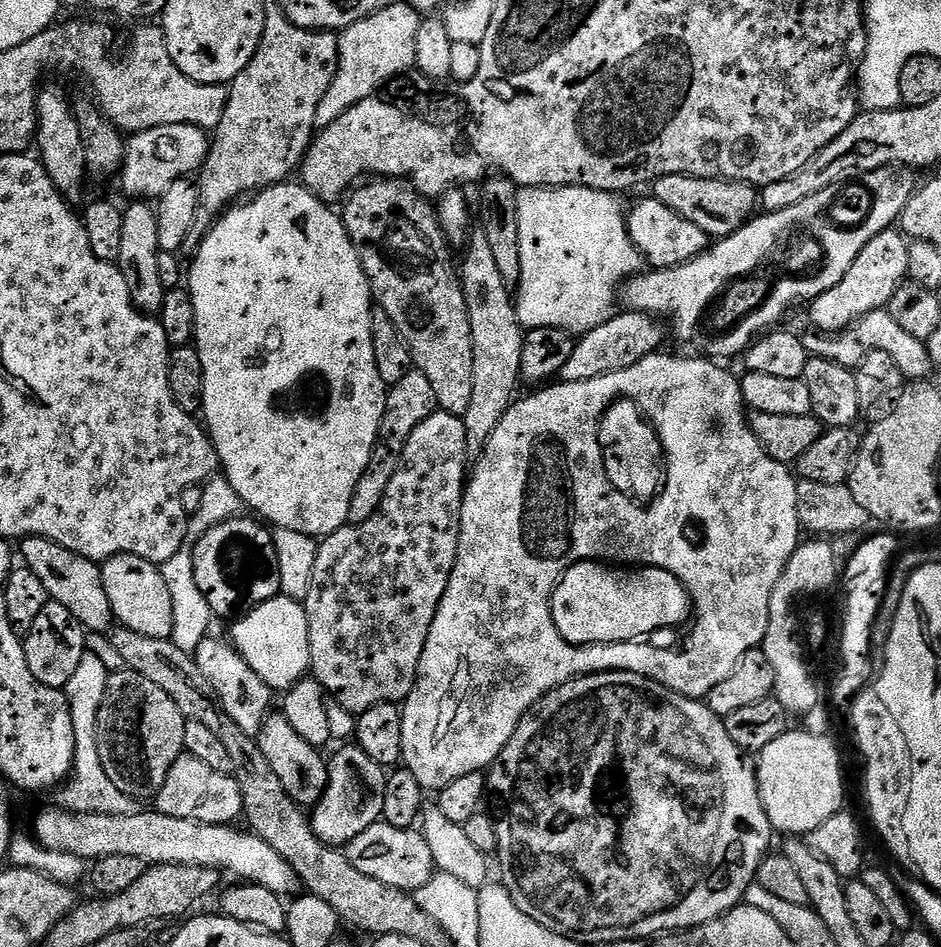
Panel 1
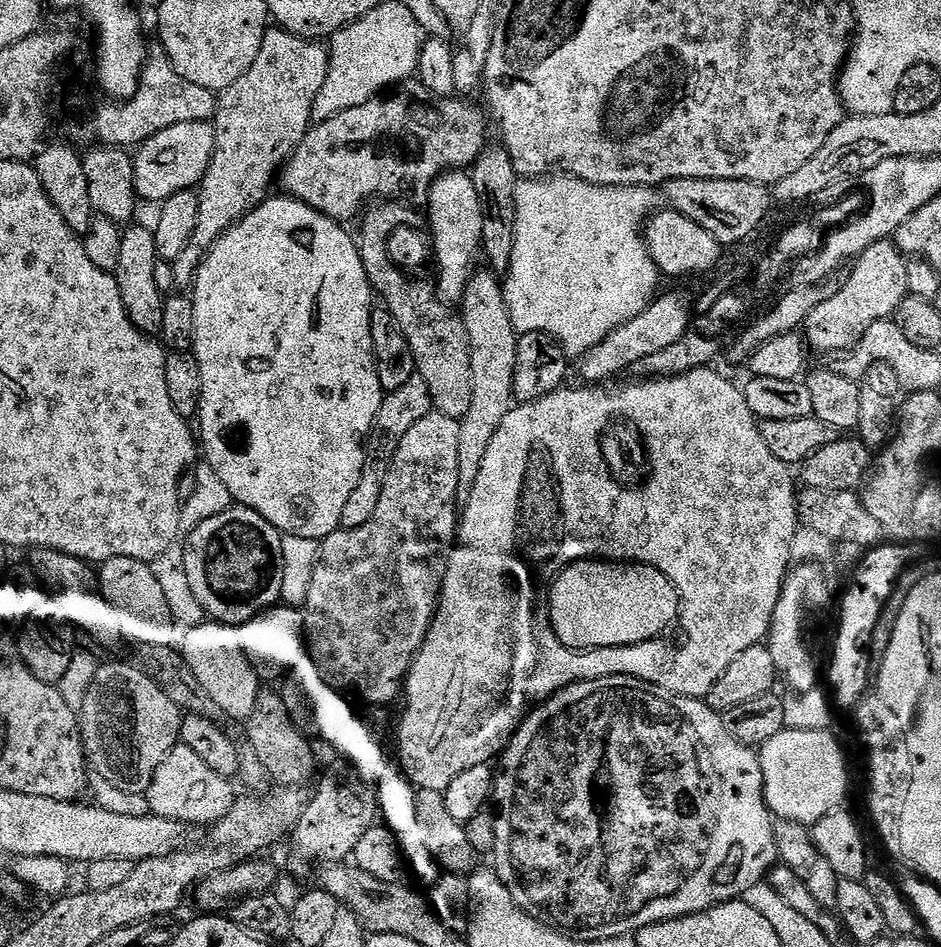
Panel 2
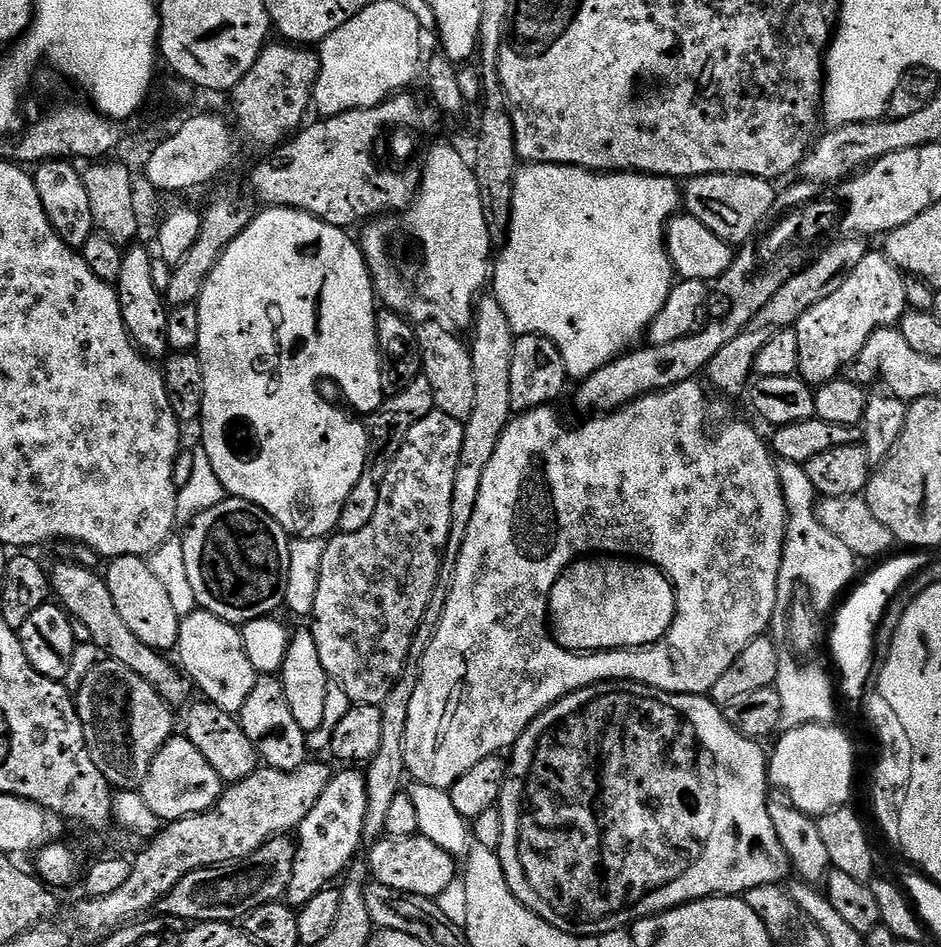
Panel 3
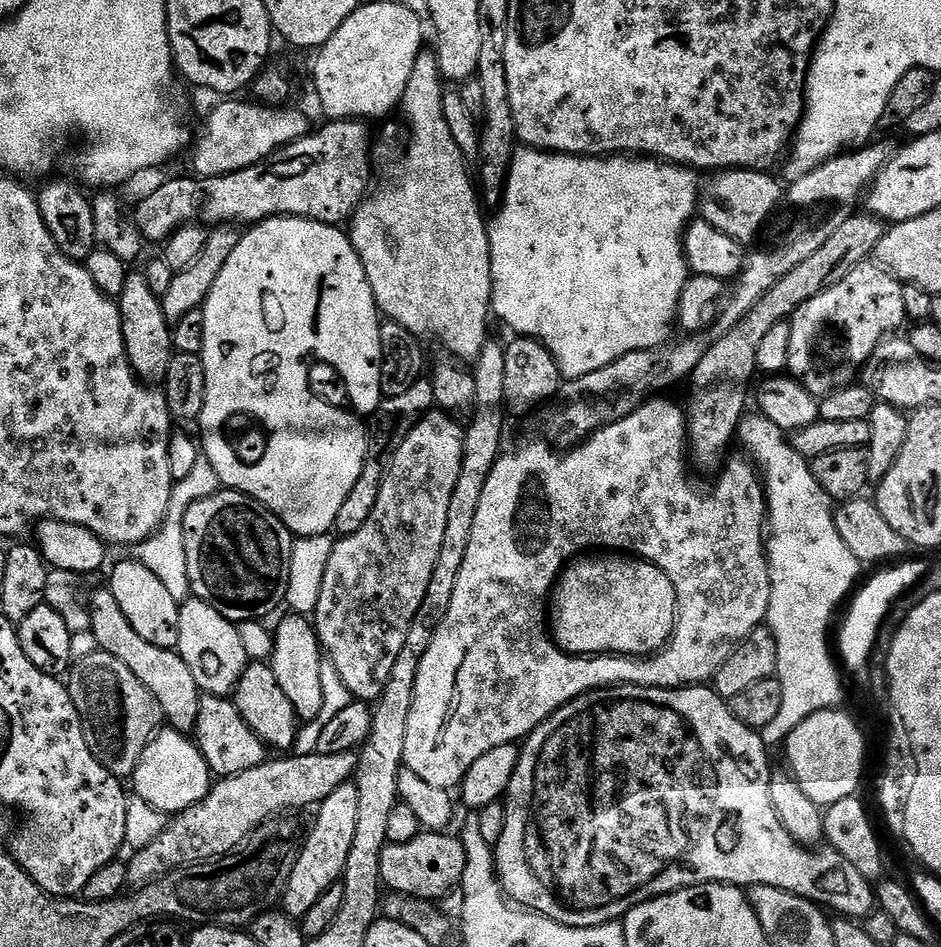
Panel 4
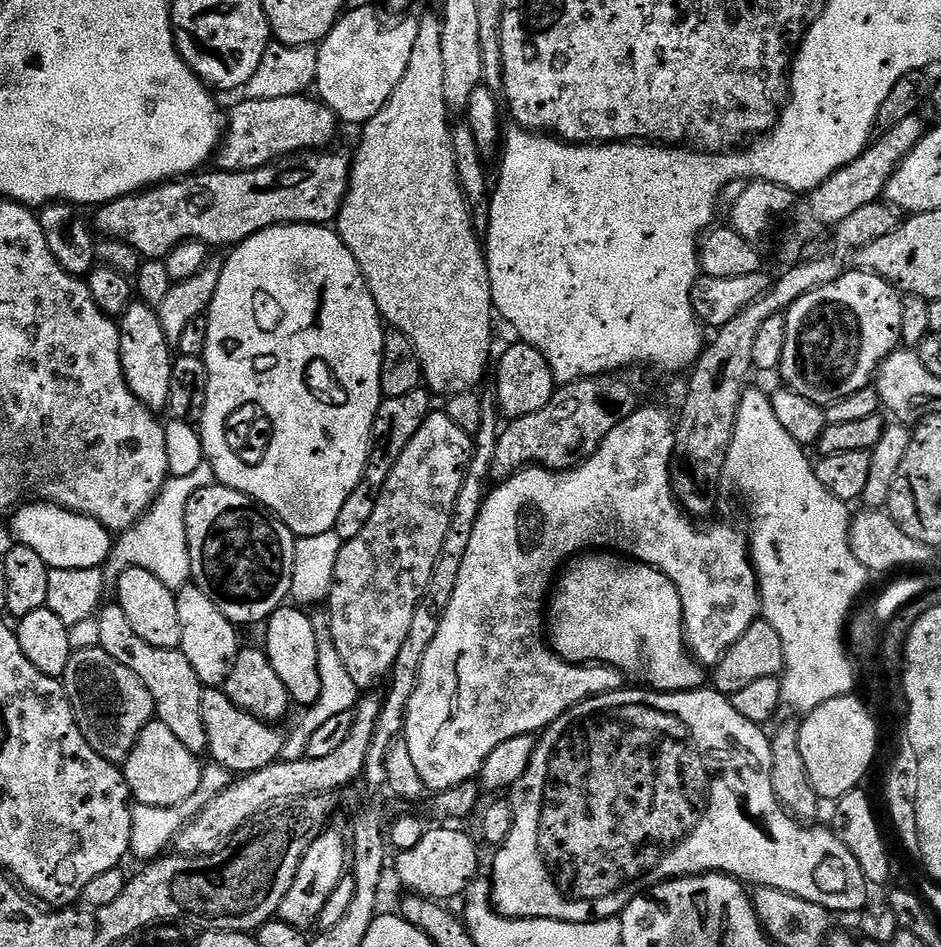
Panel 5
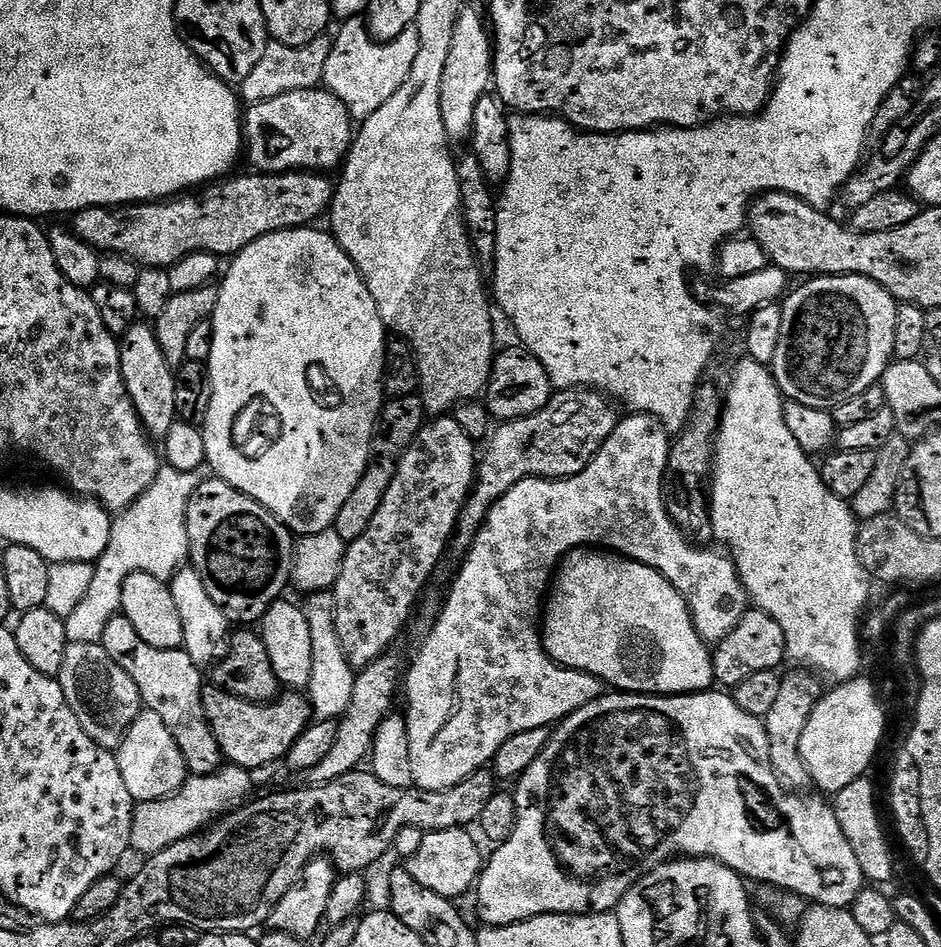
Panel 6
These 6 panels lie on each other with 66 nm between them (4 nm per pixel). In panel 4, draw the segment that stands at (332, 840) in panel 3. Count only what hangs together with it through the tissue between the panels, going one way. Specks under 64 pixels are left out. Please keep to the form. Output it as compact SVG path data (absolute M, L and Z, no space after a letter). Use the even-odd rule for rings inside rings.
M355 783L338 786L338 790L327 796L315 812L316 821L303 837L298 862L294 862L282 901L282 911L298 921L303 921L304 916L310 914L318 898L322 898L330 886L341 883L346 857L350 854L350 845L354 843L354 822L358 818L358 790Z

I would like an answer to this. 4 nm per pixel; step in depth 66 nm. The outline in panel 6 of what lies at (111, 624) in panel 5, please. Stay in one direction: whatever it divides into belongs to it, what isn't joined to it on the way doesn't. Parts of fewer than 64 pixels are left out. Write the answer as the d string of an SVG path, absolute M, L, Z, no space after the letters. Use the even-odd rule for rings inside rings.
M117 614L106 622L106 634L102 634L99 643L106 654L110 654L110 658L114 658L114 662L122 666L130 678L134 678L134 686L138 686L143 707L166 722L174 742L178 742L178 750L182 750L184 765L189 773L192 776L206 776L219 771L225 758L204 713L206 676L200 673L203 672L201 665L196 664L183 648L158 650L154 646L146 646L146 642L138 638L138 630L130 626L123 614Z

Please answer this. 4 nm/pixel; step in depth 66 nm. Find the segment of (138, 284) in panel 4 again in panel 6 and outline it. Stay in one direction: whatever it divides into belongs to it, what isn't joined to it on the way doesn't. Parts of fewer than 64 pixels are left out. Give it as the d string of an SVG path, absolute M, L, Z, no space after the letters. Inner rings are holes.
M138 322L126 330L124 336L119 337L120 365L122 366L122 382L130 394L130 402L134 402L134 410L148 432L148 437L154 442L162 442L170 434L170 426L177 424L176 407L174 406L174 386L176 373L166 362L166 354L162 354L162 346L158 346L155 327L148 322Z

